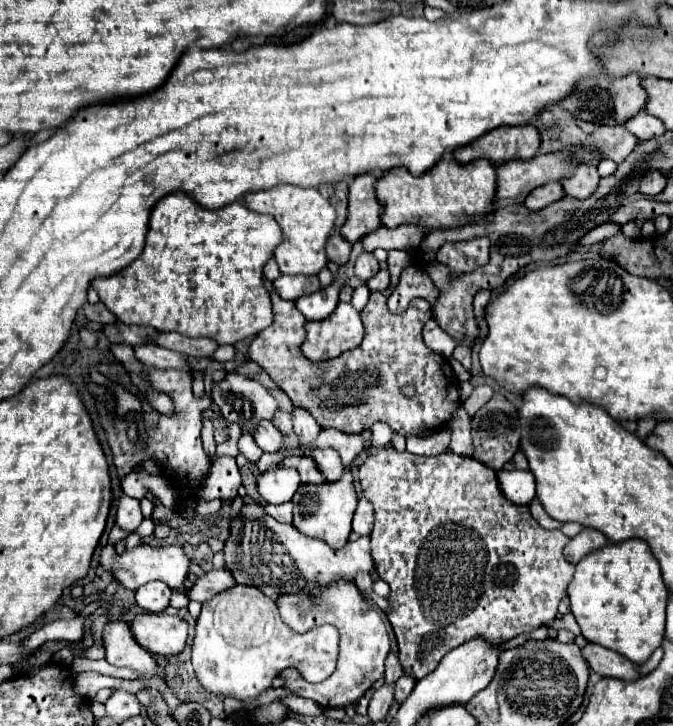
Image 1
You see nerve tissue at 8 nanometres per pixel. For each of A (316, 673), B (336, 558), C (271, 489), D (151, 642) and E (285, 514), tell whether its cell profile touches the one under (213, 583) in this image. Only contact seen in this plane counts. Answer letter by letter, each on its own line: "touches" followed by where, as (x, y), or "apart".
A: touches (219, 593)
B: touches (231, 573)
C: apart
D: apart
E: apart

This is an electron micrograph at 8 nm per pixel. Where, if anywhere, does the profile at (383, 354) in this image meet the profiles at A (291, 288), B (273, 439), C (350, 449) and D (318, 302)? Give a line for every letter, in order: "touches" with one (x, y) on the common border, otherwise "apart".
A: touches (279, 294)
B: apart
C: touches (341, 431)
D: touches (300, 311)

